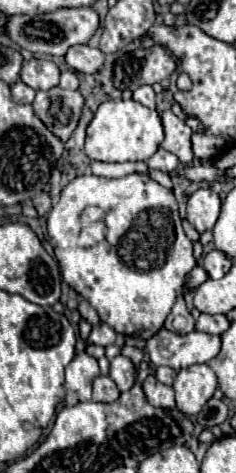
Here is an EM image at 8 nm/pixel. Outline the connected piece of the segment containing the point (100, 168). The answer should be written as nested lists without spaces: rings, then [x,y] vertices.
[[[92,161],[92,173],[98,177],[114,179],[114,177],[126,177],[132,173],[146,173],[148,165],[144,161],[136,163],[102,163],[102,161]]]

